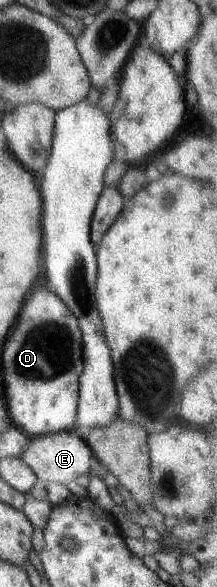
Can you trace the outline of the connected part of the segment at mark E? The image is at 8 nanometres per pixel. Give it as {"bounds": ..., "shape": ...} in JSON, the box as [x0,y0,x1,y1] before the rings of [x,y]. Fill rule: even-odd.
{"bounds":[20,431,93,485],"shape":[[[62,431],[54,434],[37,435],[30,439],[20,456],[22,462],[26,462],[37,479],[45,483],[60,483],[63,485],[76,481],[78,476],[84,476],[91,472],[91,458],[93,456],[91,446],[75,431]]]}

